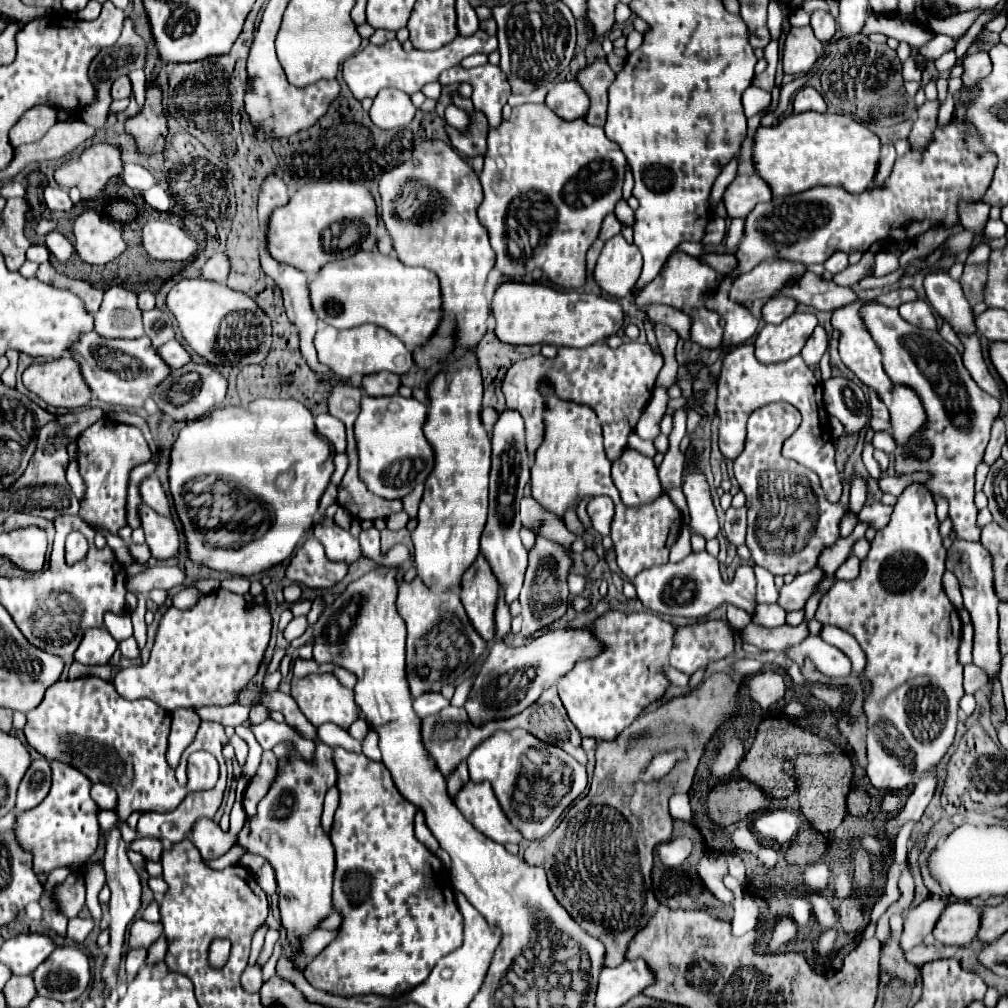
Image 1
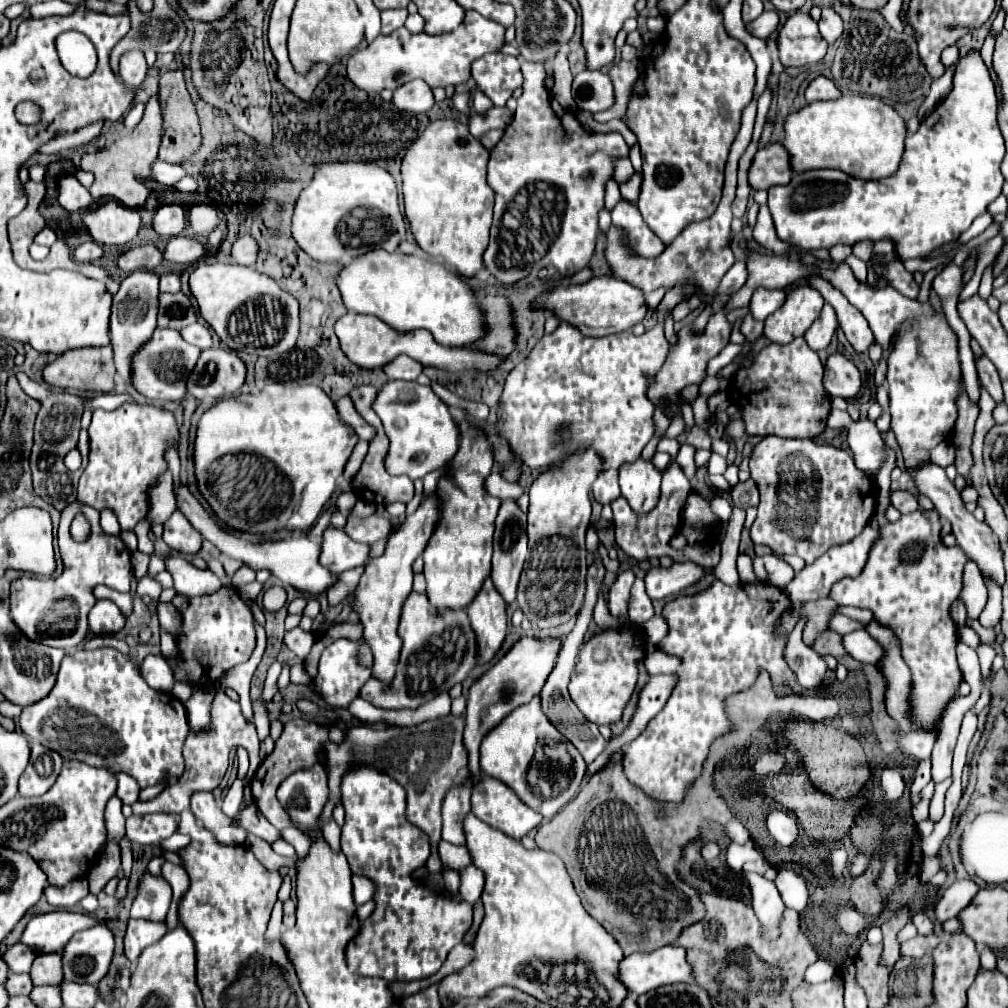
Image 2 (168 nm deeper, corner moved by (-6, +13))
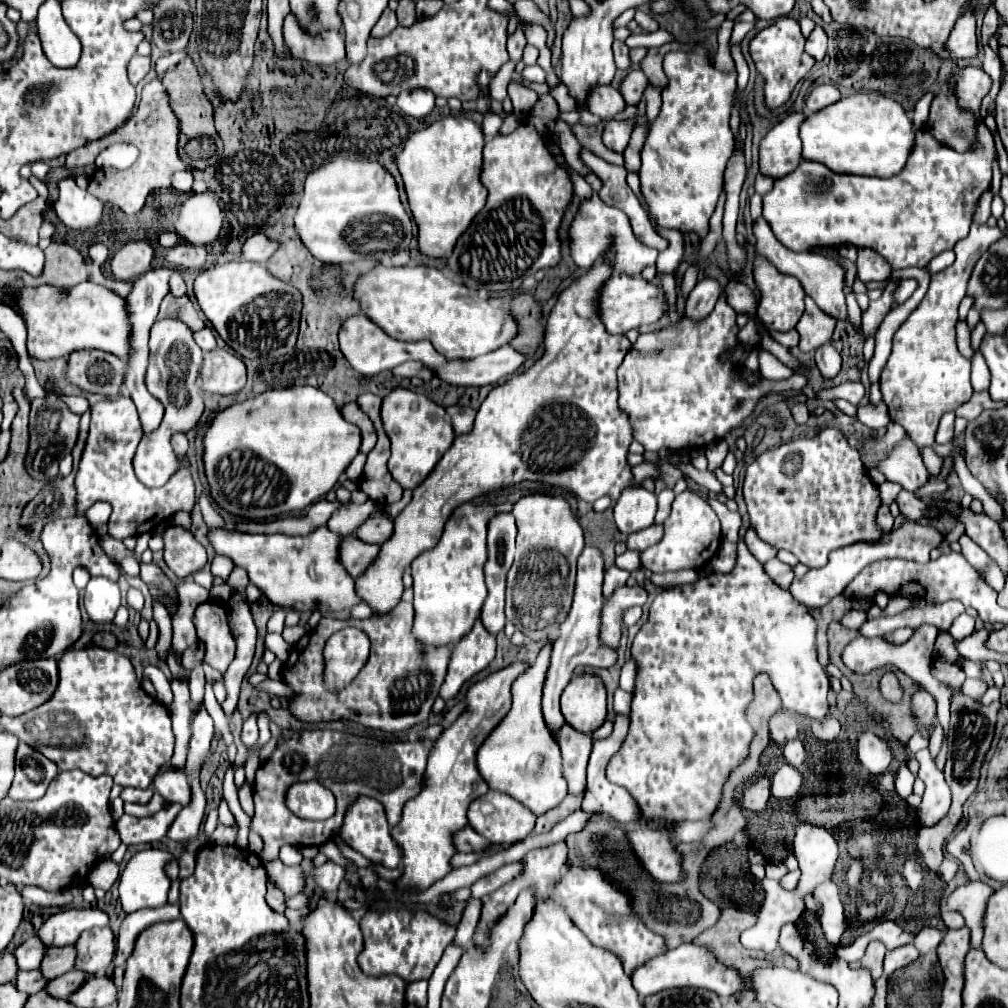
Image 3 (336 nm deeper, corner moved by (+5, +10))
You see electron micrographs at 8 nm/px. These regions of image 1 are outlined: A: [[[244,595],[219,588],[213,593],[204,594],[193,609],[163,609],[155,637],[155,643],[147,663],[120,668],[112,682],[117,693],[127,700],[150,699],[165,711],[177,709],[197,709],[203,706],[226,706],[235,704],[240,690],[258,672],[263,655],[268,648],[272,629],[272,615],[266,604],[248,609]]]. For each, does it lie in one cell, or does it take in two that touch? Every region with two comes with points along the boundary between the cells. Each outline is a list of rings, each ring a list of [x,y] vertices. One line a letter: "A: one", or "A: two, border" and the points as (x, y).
A: one

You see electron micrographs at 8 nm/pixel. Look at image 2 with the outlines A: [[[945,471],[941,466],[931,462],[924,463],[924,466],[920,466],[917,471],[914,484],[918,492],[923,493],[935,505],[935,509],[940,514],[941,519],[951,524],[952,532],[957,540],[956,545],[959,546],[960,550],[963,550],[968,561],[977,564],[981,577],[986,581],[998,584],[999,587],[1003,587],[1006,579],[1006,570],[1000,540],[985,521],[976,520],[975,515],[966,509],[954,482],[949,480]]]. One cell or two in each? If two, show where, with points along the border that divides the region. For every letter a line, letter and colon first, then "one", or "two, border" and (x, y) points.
A: one

